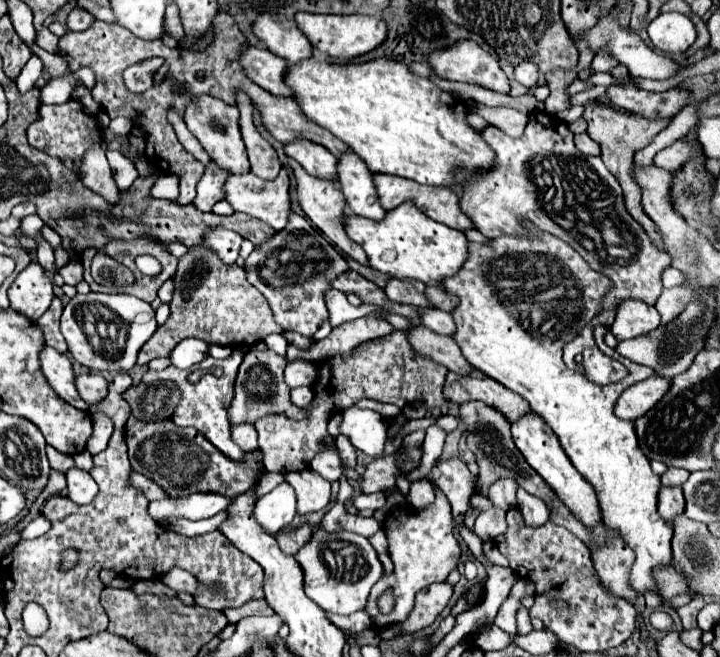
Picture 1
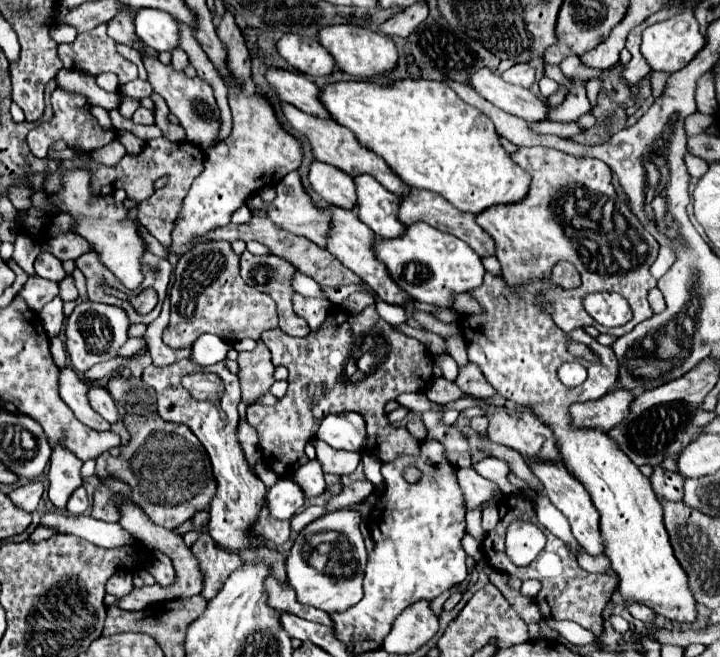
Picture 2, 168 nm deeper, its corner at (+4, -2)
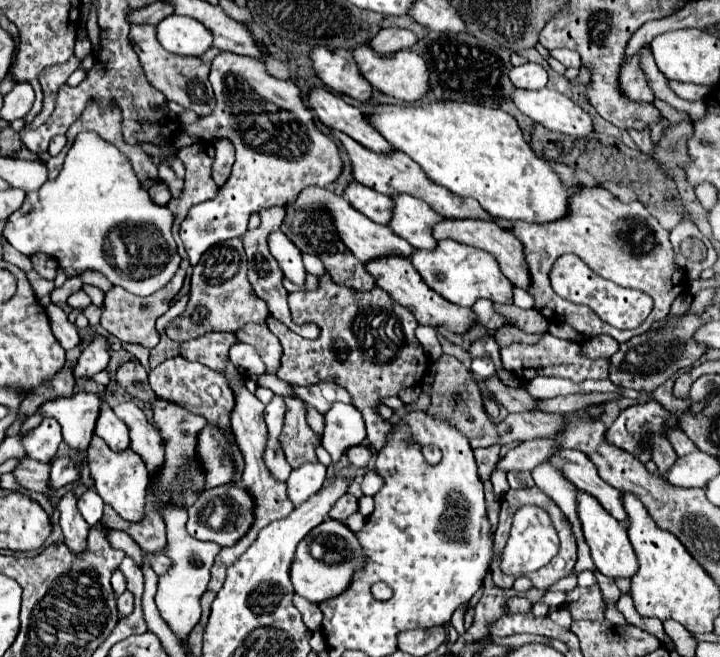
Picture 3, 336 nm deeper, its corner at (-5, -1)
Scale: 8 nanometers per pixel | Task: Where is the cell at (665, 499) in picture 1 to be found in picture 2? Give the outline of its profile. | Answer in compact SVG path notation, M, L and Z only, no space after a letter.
M654 467L654 475L650 477L652 489L660 501L680 501L684 495L682 477L672 471L664 471L662 467Z

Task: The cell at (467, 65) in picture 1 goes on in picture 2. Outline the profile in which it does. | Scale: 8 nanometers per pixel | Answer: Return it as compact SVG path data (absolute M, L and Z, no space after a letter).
M480 67L472 71L468 77L468 83L478 95L482 95L486 101L490 101L492 105L500 107L502 111L510 115L516 115L524 121L546 119L548 107L540 97L536 97L530 89L504 83L488 67Z

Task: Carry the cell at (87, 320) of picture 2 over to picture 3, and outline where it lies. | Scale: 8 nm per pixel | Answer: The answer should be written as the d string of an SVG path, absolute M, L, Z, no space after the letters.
M95 336L81 352L77 364L73 366L75 378L89 378L109 364L109 342L103 336Z

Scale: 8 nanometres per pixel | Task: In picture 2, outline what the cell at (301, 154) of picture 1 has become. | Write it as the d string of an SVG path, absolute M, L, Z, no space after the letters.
M314 161L308 169L308 183L322 199L326 199L328 205L340 205L344 209L354 207L354 183L344 171Z

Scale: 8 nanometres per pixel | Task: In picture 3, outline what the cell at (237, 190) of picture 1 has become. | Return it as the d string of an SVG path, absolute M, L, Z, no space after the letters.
M307 188L303 190L303 194L297 198L297 202L293 206L325 206L327 212L333 216L333 222L339 230L339 236L343 238L343 244L353 252L353 256L357 256L363 264L377 260L377 258L385 258L385 256L403 256L409 258L413 254L413 248L409 242L403 242L403 238L399 238L397 234L391 234L389 226L383 224L375 224L369 218L365 218L365 214L359 214L347 198L337 196L329 190L323 188Z

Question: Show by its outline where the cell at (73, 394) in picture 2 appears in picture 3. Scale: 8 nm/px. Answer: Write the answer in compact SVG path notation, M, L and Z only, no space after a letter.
M103 402L103 410L99 414L95 434L107 442L113 452L123 452L129 448L129 428L121 418L115 418L115 412Z

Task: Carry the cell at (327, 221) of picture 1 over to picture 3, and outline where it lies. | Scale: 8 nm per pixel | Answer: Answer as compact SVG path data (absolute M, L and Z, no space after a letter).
M389 256L389 258L379 258L375 262L369 262L367 264L367 270L373 274L375 282L399 304L403 304L405 308L409 308L417 322L423 324L423 326L433 326L433 328L447 328L455 334L465 334L467 330L471 330L475 324L477 324L477 316L471 308L461 308L461 306L455 306L447 300L443 300L435 290L431 290L423 278L419 276L419 272L413 268L411 260L405 260L401 256Z

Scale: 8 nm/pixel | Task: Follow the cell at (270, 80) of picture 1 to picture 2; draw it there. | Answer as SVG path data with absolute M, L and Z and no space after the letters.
M268 67L266 81L268 81L270 89L278 95L280 101L292 103L294 107L298 107L300 111L310 113L310 115L330 117L330 115L326 115L322 103L318 103L318 91L320 91L318 85L314 81L310 81L306 75L296 73L296 71Z

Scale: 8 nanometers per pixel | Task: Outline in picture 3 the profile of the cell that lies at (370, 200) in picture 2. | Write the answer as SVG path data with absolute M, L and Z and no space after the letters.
M403 194L399 198L393 198L393 220L389 226L413 248L435 250L437 240L433 238L431 232L433 226L441 220L443 220L441 214L437 214L431 206L413 196Z

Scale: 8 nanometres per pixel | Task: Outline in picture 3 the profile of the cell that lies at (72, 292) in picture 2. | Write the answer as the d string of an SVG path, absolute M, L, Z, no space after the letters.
M79 290L79 292L71 294L67 302L69 302L69 306L71 306L71 308L85 308L85 306L89 306L89 304L91 304L91 298L89 298L83 290Z

